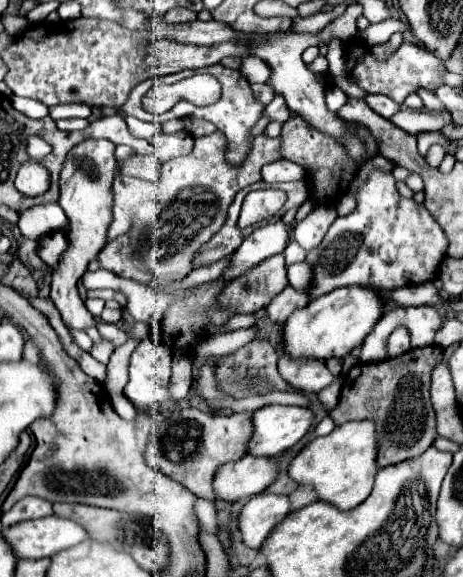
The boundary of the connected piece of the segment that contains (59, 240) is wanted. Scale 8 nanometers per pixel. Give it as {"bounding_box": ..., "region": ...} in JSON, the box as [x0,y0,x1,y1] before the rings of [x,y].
{"bounding_box":[37,231,67,267],"region":[[[49,231],[49,233],[45,233],[45,235],[41,235],[39,239],[37,239],[37,245],[39,245],[39,257],[51,267],[51,265],[55,265],[55,263],[59,263],[59,259],[61,259],[61,255],[63,255],[63,251],[67,249],[67,241],[65,241],[65,235],[63,235],[63,231]]]}

